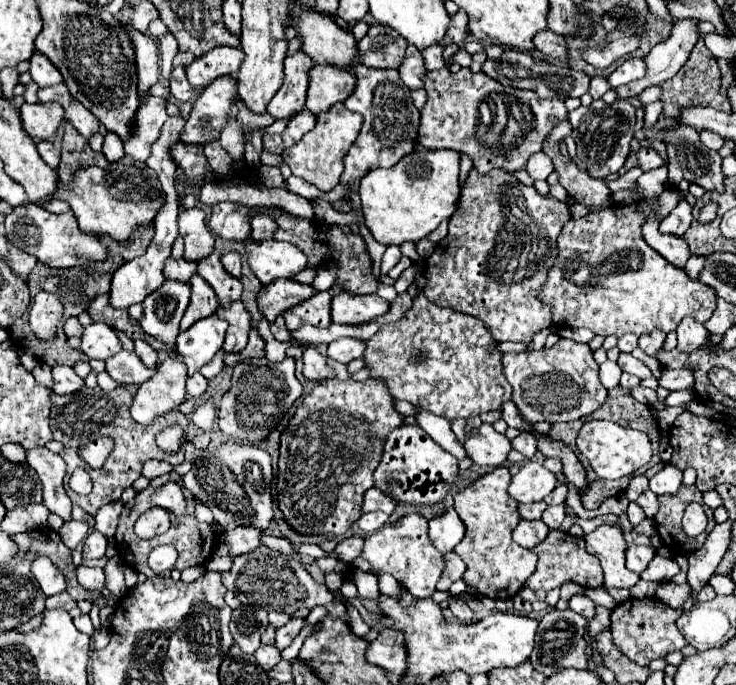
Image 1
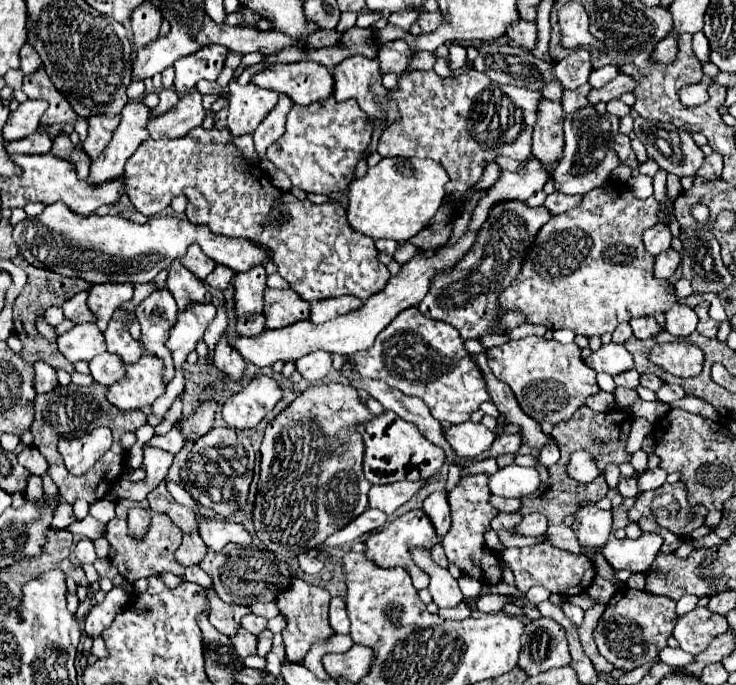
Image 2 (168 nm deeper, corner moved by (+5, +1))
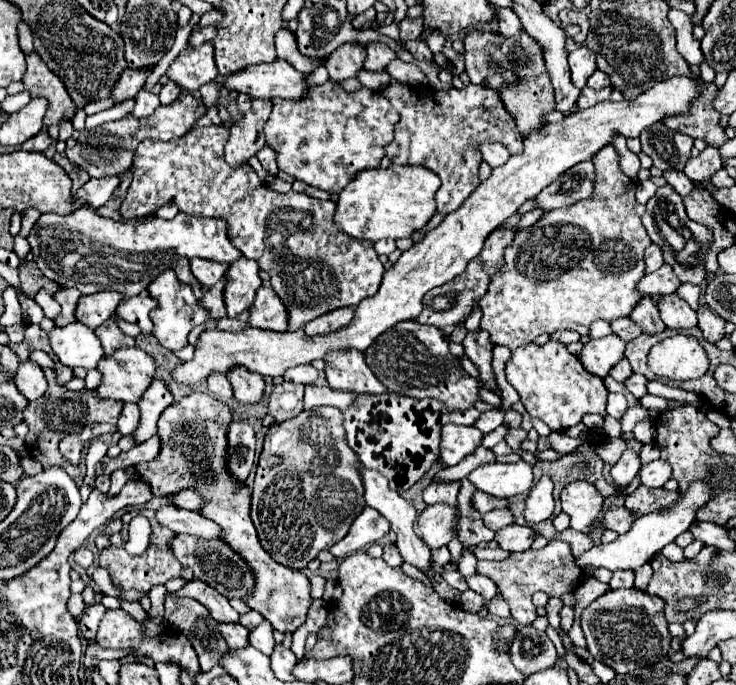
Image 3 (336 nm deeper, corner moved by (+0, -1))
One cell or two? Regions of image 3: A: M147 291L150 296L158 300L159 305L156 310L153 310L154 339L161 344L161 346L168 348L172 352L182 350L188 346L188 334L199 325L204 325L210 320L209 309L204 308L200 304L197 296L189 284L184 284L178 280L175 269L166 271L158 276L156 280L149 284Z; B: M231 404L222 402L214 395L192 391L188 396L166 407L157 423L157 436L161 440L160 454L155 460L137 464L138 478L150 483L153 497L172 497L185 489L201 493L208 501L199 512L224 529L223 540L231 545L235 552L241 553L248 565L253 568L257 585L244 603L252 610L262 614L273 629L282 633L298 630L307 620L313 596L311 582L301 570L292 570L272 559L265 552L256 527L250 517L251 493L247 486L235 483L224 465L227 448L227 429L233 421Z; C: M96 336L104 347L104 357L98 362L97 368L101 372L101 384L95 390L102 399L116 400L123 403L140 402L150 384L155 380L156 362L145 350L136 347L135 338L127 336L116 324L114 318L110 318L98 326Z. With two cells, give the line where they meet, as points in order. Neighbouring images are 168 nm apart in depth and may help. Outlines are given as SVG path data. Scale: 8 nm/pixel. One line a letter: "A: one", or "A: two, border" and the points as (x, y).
A: one
B: one
C: two, border (135, 346), (119, 347), (111, 354), (104, 355)

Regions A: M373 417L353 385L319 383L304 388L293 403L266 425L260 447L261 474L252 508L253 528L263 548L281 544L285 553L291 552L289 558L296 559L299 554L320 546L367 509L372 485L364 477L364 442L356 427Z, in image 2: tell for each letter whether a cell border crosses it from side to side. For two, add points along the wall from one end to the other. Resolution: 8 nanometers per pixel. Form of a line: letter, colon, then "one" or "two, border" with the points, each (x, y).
A: one

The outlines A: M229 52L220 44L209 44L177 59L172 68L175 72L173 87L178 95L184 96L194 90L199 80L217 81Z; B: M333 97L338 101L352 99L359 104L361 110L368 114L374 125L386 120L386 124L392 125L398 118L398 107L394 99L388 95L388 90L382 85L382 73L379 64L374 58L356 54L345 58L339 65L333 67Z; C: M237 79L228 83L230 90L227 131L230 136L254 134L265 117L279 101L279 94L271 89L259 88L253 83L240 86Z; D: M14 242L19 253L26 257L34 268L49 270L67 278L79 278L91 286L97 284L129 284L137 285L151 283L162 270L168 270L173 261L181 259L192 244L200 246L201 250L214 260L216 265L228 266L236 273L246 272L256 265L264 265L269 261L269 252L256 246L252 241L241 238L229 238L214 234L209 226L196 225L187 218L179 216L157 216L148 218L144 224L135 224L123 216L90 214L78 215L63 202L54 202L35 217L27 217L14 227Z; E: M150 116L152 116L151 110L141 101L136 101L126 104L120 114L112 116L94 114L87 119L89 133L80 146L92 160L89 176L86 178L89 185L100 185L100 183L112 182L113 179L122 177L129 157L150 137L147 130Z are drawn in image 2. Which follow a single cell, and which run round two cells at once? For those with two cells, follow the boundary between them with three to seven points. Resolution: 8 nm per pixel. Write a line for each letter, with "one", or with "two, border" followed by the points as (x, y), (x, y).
A: one
B: one
C: one
D: one
E: two, border (120, 114), (120, 121), (114, 129), (108, 144), (92, 160)

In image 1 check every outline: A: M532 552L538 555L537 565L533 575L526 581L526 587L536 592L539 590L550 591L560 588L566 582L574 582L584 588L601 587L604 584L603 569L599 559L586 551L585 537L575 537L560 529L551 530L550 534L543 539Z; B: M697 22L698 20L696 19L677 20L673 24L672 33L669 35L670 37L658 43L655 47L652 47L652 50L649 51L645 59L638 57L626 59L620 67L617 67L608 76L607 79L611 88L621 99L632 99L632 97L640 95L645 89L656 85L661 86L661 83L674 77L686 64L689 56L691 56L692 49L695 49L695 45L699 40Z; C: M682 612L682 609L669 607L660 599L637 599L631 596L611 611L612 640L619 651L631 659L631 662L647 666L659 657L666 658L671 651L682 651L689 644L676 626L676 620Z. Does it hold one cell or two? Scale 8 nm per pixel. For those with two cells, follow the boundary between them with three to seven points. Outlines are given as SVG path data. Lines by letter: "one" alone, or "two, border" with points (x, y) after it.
A: one
B: two, border (645, 59), (646, 71), (644, 75), (613, 89)
C: one

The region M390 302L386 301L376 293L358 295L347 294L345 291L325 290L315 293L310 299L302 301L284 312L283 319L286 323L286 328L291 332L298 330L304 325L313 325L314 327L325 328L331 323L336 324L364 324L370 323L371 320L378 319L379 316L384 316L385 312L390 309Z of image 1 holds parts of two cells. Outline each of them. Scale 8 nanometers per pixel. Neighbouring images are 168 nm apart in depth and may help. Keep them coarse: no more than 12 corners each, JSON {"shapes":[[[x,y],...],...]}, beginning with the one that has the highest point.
{"shapes":[[[332,290],[320,291],[284,312],[291,332],[330,326]],[[334,291],[332,322],[364,324],[390,302],[376,293]]]}

